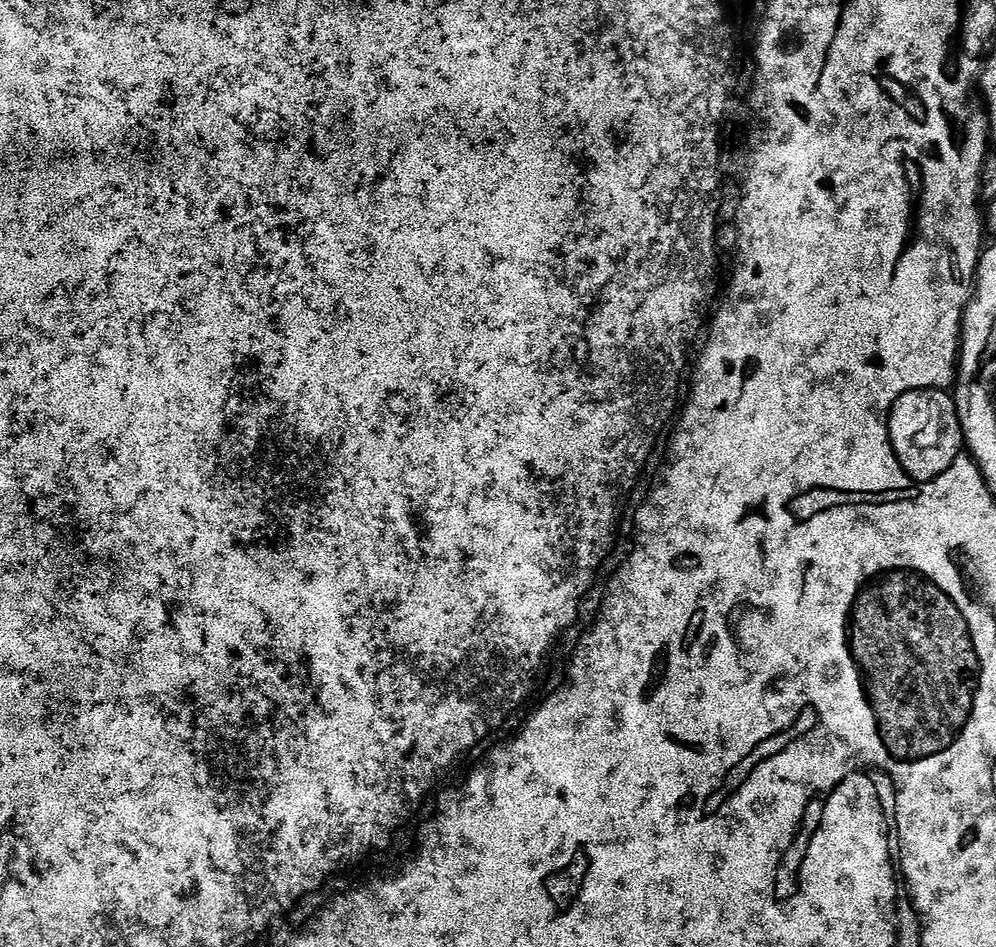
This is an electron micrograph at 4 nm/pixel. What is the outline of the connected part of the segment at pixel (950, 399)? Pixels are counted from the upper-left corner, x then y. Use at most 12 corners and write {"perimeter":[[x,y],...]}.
{"perimeter":[[915,388],[898,397],[888,433],[917,484],[964,448],[955,397]]}

